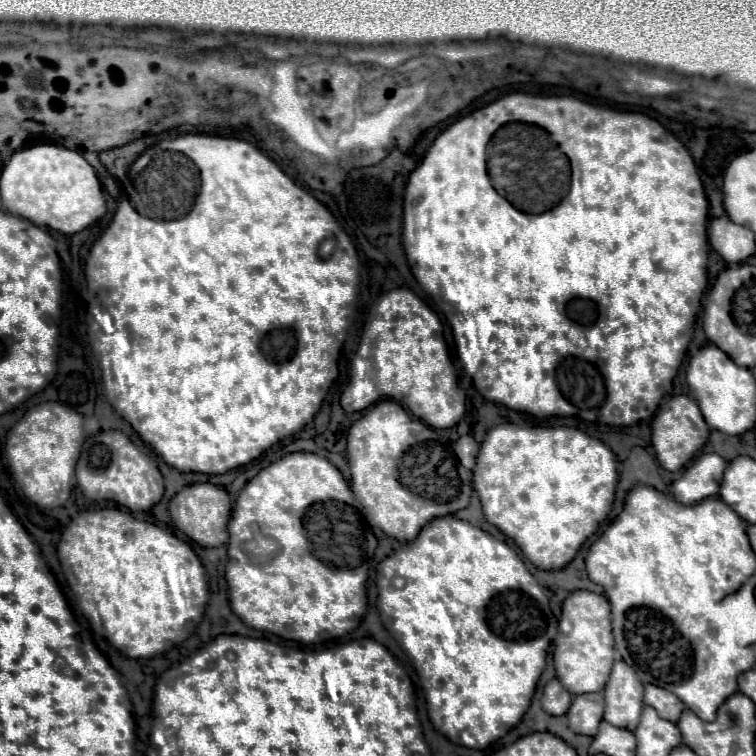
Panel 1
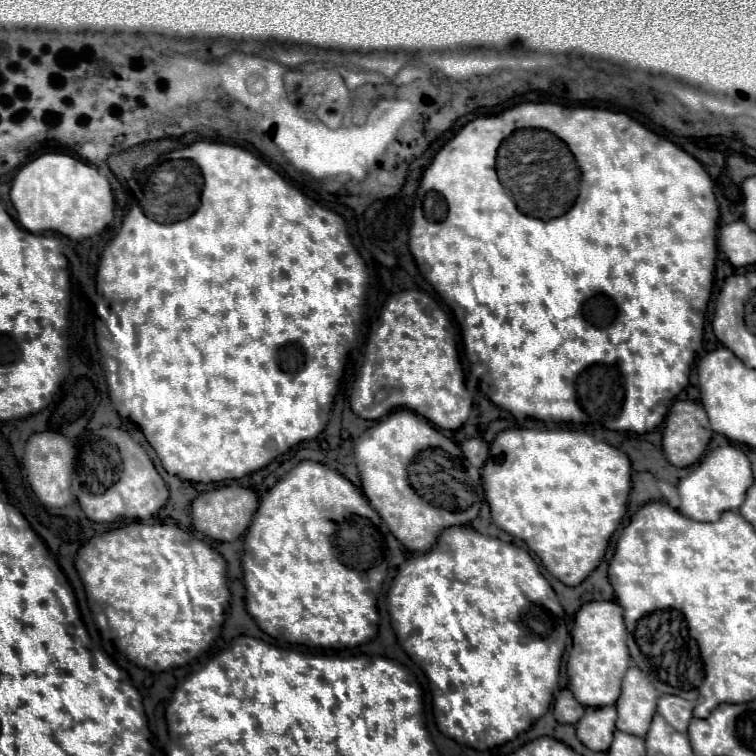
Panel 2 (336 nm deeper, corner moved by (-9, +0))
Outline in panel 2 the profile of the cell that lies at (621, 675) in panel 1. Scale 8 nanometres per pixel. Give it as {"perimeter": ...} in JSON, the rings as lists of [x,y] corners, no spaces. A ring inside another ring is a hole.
{"perimeter":[[[631,667],[623,677],[623,691],[617,699],[617,729],[637,737],[645,737],[655,715],[659,691],[643,677],[639,667]]]}

